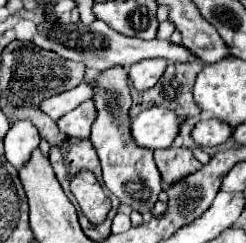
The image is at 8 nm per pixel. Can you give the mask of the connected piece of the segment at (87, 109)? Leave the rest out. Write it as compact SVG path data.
M83 101L79 107L75 107L71 113L67 113L63 119L59 119L57 125L67 137L89 139L95 117L97 117L97 111L95 111L93 101Z

